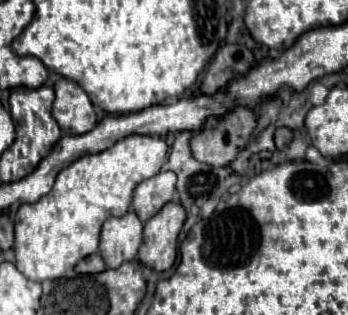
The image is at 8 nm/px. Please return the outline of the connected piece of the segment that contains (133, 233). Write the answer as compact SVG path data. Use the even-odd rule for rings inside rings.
M133 210L121 218L107 218L101 228L99 252L107 268L117 268L121 262L135 260L143 240L143 224Z

